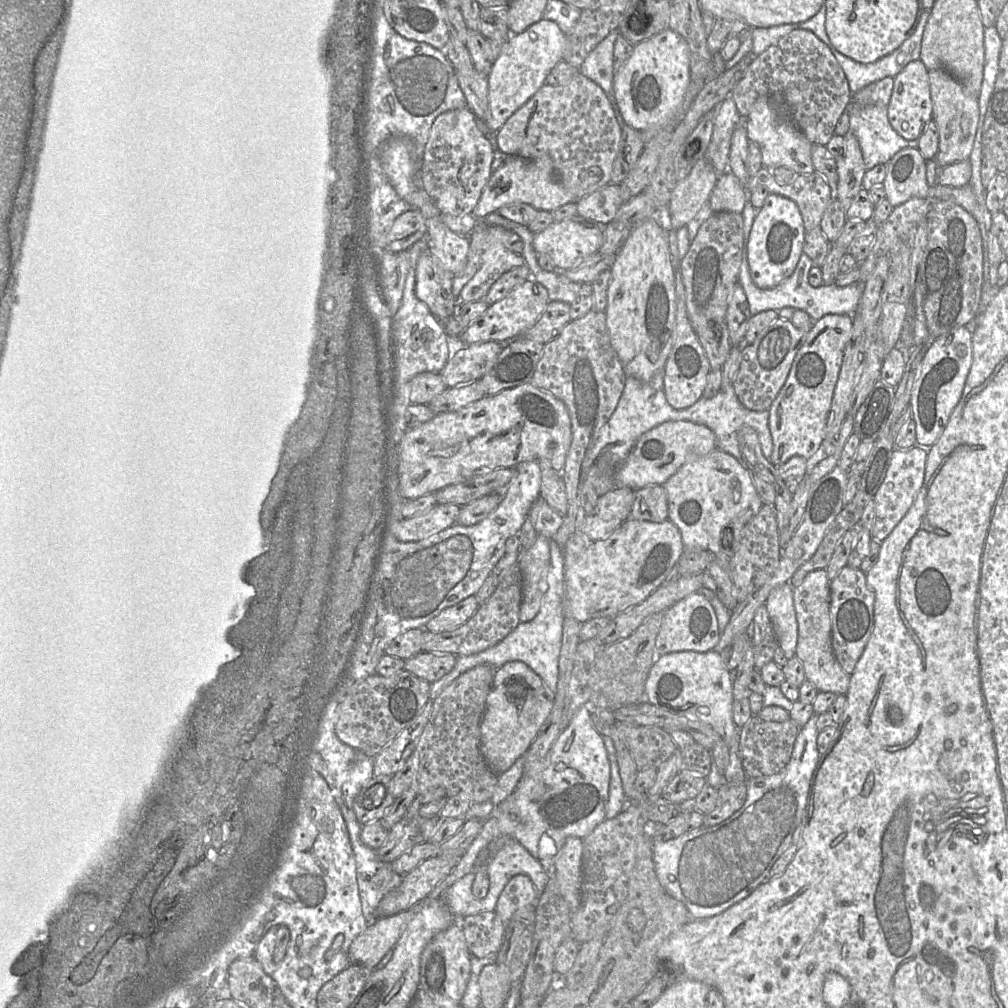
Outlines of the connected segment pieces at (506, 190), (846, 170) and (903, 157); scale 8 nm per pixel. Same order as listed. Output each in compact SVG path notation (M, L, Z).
M540 155L534 159L509 156L498 170L492 172L472 214L477 219L483 219L516 202L527 203L540 211L552 212L569 202L576 202L576 199L559 183L549 155Z
M848 132L842 154L836 159L838 183L835 197L844 210L863 188L862 181L866 168L858 139Z
M917 148L901 149L885 166L883 187L893 208L911 198L927 197L926 159Z

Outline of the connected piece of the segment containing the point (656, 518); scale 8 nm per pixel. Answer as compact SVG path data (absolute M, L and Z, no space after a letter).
M663 485L634 490L630 519L661 523L668 519L668 502Z

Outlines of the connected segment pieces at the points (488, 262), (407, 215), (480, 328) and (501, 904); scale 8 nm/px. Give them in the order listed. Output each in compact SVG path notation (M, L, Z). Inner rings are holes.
M477 225L468 237L470 248L466 265L455 275L453 295L455 305L459 306L483 299L493 283L505 272L525 264L522 254L507 249L503 244L503 236L507 229L498 225Z
M412 208L398 216L386 236L386 249L391 252L408 251L427 233L426 219Z
M529 278L517 285L505 298L489 305L486 311L466 328L461 339L465 345L486 341L506 343L531 328L539 320L549 302L550 298L544 286Z
M524 874L515 875L499 895L494 913L506 924L517 910L534 905L537 898L538 894L530 878Z

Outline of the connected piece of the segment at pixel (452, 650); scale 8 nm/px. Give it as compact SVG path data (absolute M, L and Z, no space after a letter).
M519 562L503 573L492 595L480 604L473 616L459 628L442 633L424 631L422 651L435 654L453 654L456 657L482 652L510 634L520 623L519 612L522 602L522 573Z

